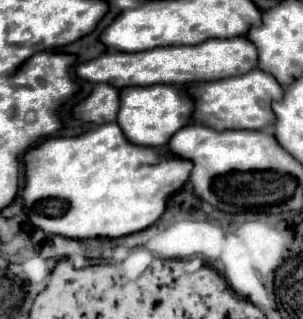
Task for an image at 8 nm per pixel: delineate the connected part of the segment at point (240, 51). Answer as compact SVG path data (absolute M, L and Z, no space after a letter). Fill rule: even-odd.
M246 37L232 39L208 39L200 45L172 45L172 47L156 47L140 53L122 53L108 51L96 59L84 61L76 65L76 77L90 83L108 83L116 89L132 87L132 85L188 85L202 83L210 79L224 79L230 75L244 75L246 71L256 67L256 47Z

